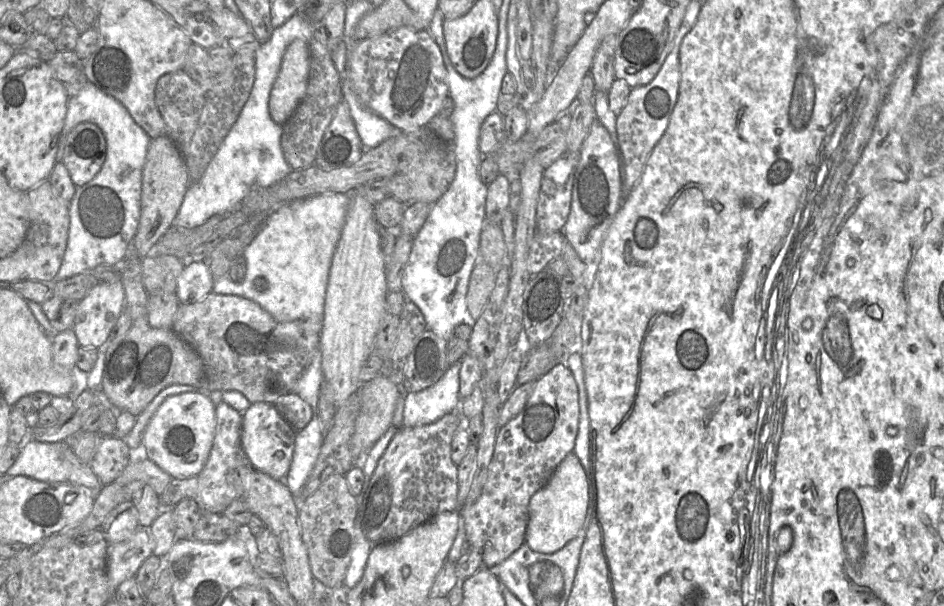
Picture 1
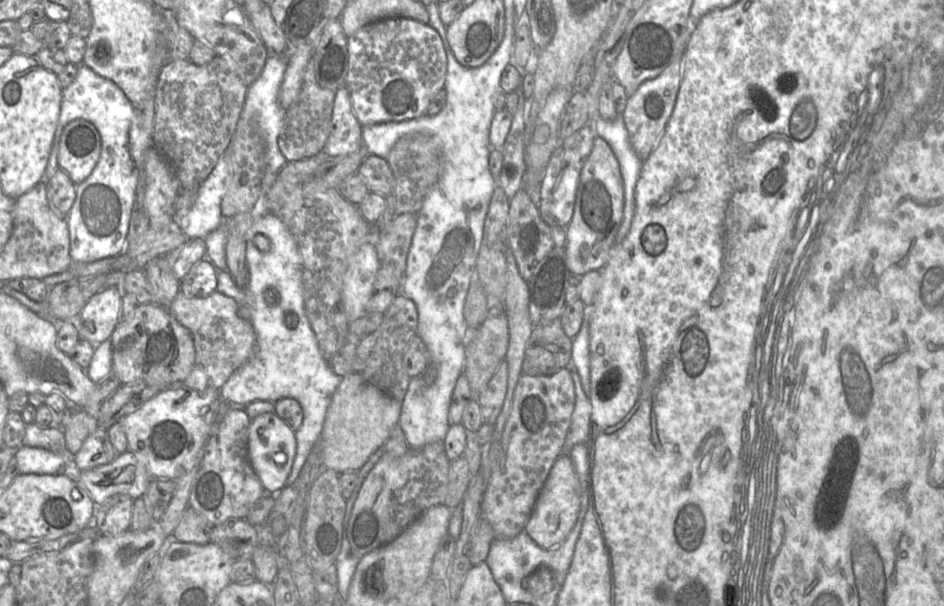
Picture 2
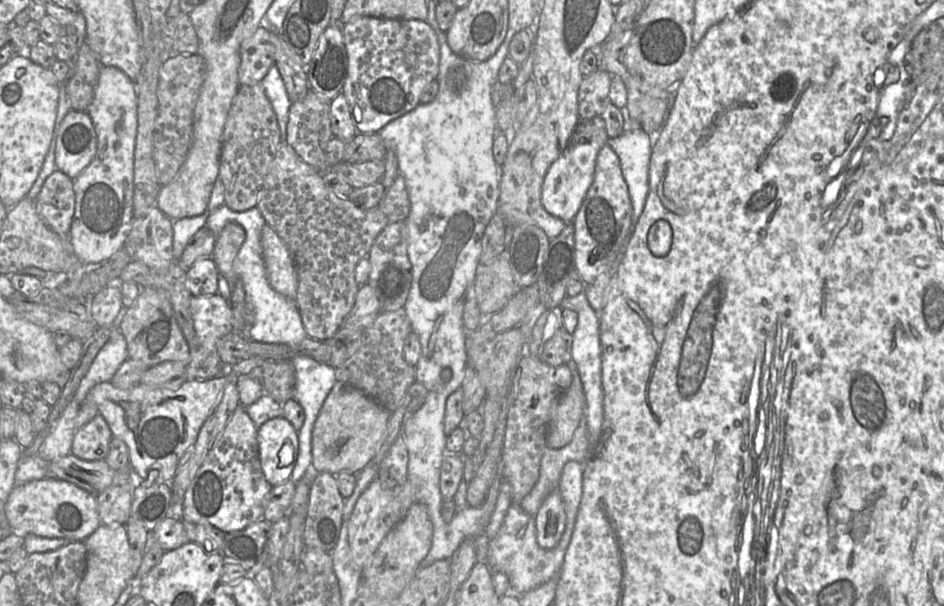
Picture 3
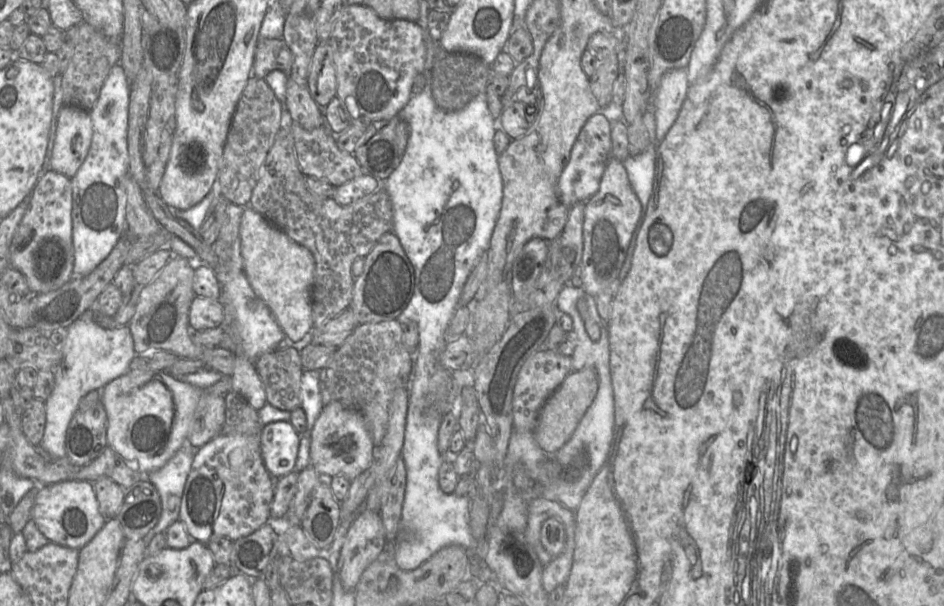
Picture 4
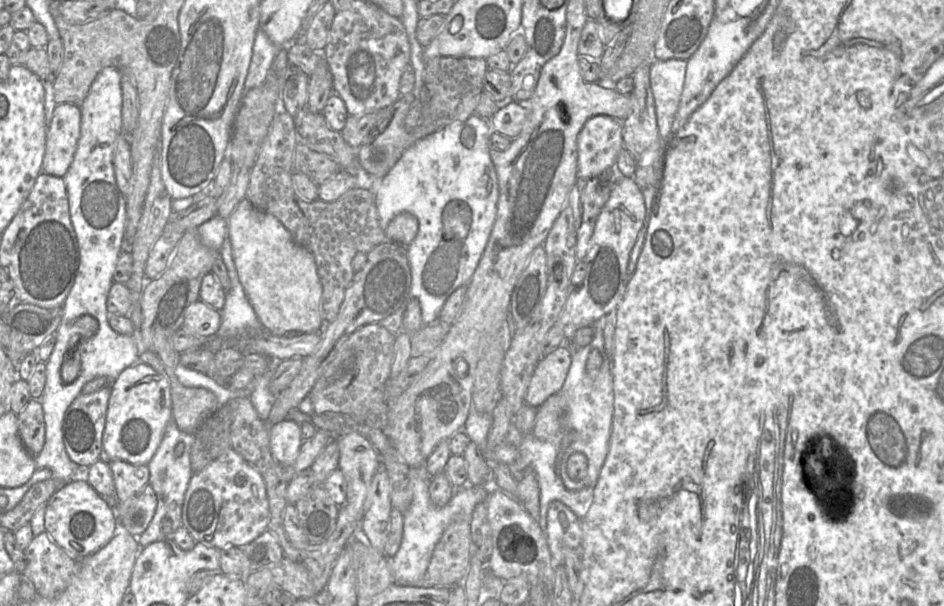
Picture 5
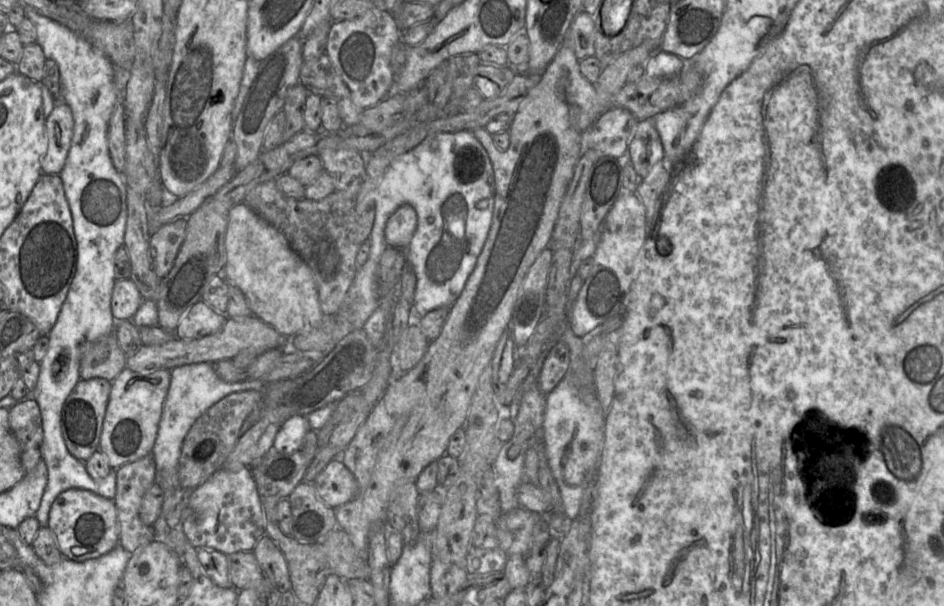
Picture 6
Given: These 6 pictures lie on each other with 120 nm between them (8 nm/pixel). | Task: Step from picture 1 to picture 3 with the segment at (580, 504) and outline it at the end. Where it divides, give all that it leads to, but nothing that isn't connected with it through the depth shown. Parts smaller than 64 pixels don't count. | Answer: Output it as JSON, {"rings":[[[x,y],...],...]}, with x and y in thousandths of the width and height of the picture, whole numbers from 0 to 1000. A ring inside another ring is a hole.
{"rings":[[[591,807],[586,809],[566,851],[569,894],[575,906],[589,903],[600,866],[597,832]]]}

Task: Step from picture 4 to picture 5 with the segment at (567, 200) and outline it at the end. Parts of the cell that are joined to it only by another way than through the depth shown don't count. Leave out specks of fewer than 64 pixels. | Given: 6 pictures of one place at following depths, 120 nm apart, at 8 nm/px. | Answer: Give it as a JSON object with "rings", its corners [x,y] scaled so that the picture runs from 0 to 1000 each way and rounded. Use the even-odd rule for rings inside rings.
{"rings":[[[642,190],[626,193],[611,228],[612,295],[624,297],[650,279],[660,244],[658,200]]]}

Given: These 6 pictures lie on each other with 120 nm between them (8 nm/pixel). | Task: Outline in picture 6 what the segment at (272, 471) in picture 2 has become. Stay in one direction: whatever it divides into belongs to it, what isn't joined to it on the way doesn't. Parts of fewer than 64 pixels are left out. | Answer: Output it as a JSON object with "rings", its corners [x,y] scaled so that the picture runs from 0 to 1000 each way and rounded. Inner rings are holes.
{"rings":[[[310,685],[294,710],[288,741],[299,749],[309,749],[320,734],[322,719],[329,708],[323,685]]]}

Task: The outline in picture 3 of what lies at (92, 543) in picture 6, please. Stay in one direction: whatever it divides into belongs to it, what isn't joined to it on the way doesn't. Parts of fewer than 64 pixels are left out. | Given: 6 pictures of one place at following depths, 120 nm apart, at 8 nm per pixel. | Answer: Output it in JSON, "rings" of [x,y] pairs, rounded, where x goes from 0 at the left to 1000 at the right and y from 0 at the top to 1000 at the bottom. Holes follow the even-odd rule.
{"rings":[[[49,787],[16,800],[4,835],[14,881],[89,893],[107,865],[102,817],[69,792]]]}

